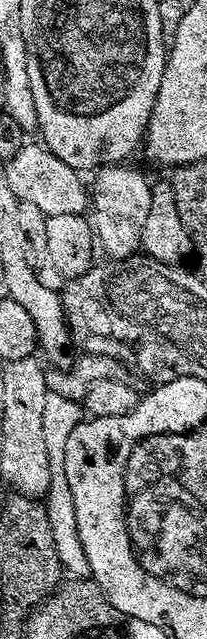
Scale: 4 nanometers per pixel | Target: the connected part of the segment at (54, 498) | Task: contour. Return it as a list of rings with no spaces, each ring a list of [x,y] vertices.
[[[51,402],[51,434],[47,437],[45,452],[49,460],[51,483],[45,495],[45,505],[49,516],[49,528],[53,528],[53,544],[57,547],[57,560],[71,578],[91,578],[89,556],[81,548],[81,536],[77,536],[77,512],[73,512],[73,492],[69,492],[69,480],[63,477],[65,470],[65,443],[73,433],[73,428],[81,420],[81,410],[67,410],[67,402]]]

